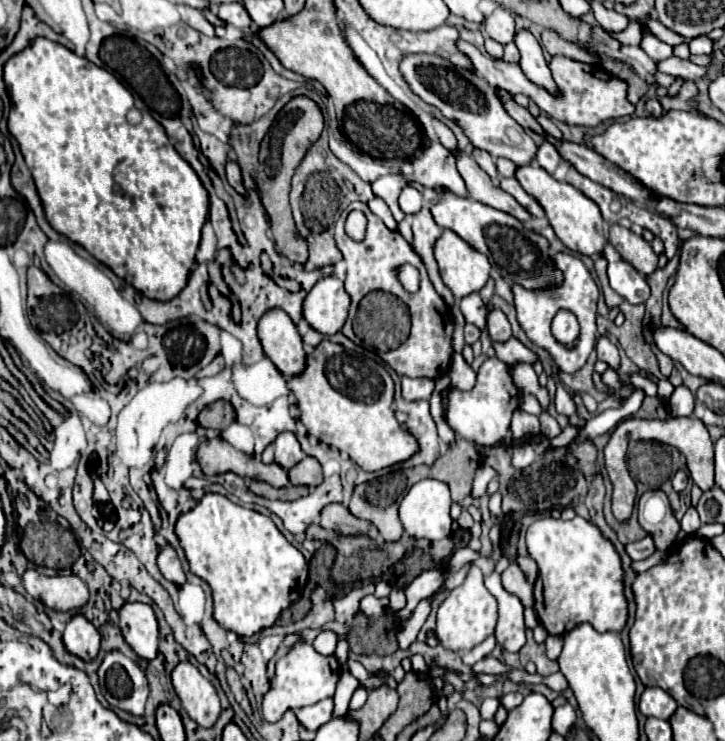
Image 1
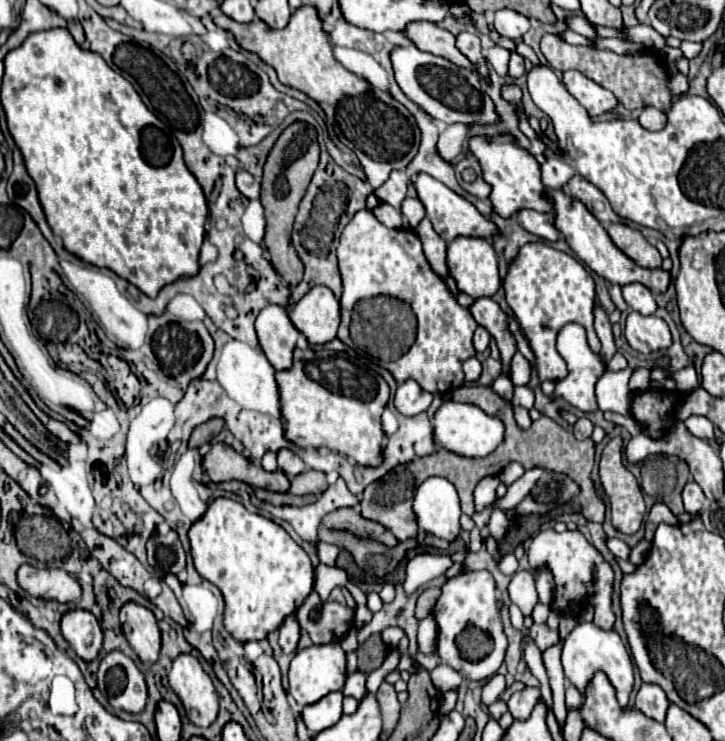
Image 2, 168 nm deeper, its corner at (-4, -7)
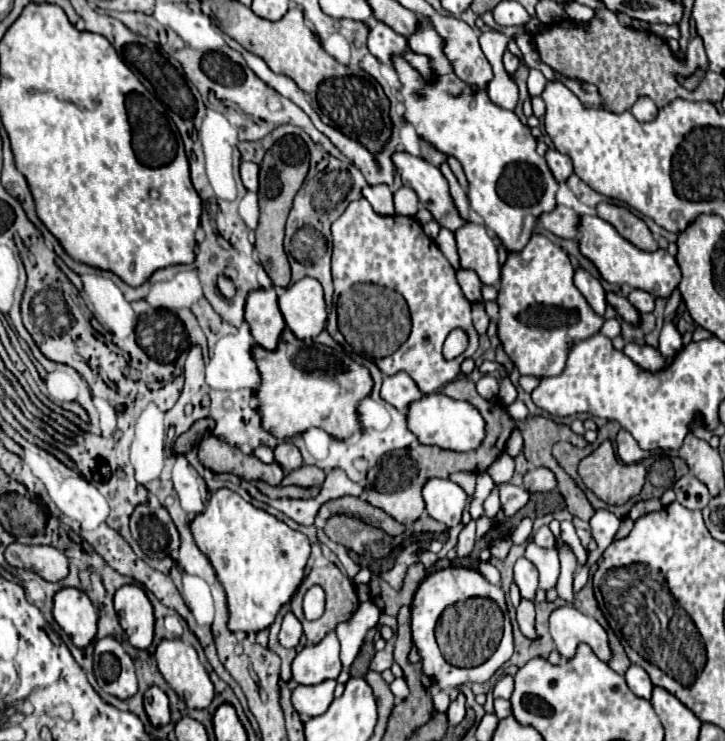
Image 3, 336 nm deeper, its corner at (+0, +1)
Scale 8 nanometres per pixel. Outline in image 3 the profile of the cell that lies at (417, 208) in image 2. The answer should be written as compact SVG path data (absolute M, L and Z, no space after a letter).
M402 186L398 192L394 192L394 206L396 214L414 218L414 214L418 212L418 196L414 194L414 190Z

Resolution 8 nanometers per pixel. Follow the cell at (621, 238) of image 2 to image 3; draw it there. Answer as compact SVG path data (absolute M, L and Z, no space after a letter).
M606 202L598 204L596 210L598 210L598 216L602 220L612 224L618 230L618 234L622 238L626 238L628 242L632 242L636 248L646 250L646 252L654 252L658 248L656 240L652 238L644 220L634 216L630 210L622 208L622 206L612 206L612 204L606 204Z

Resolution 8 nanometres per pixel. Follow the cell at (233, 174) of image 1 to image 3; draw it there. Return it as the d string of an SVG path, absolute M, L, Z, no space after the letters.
M242 162L240 164L240 178L246 190L256 192L258 190L258 164L254 162Z

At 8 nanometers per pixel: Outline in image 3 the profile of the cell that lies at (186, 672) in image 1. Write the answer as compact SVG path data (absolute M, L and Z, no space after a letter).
M180 638L162 640L156 648L158 670L188 708L204 710L214 698L214 686L196 650Z

